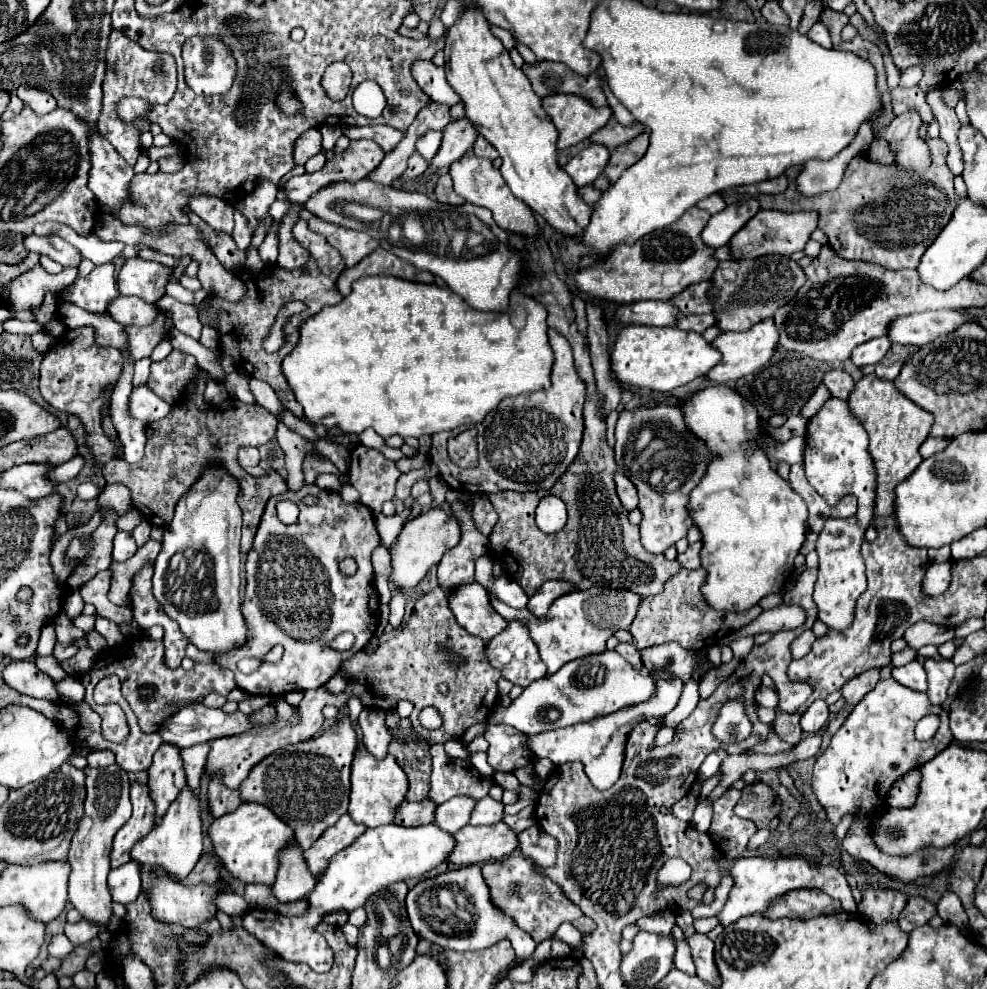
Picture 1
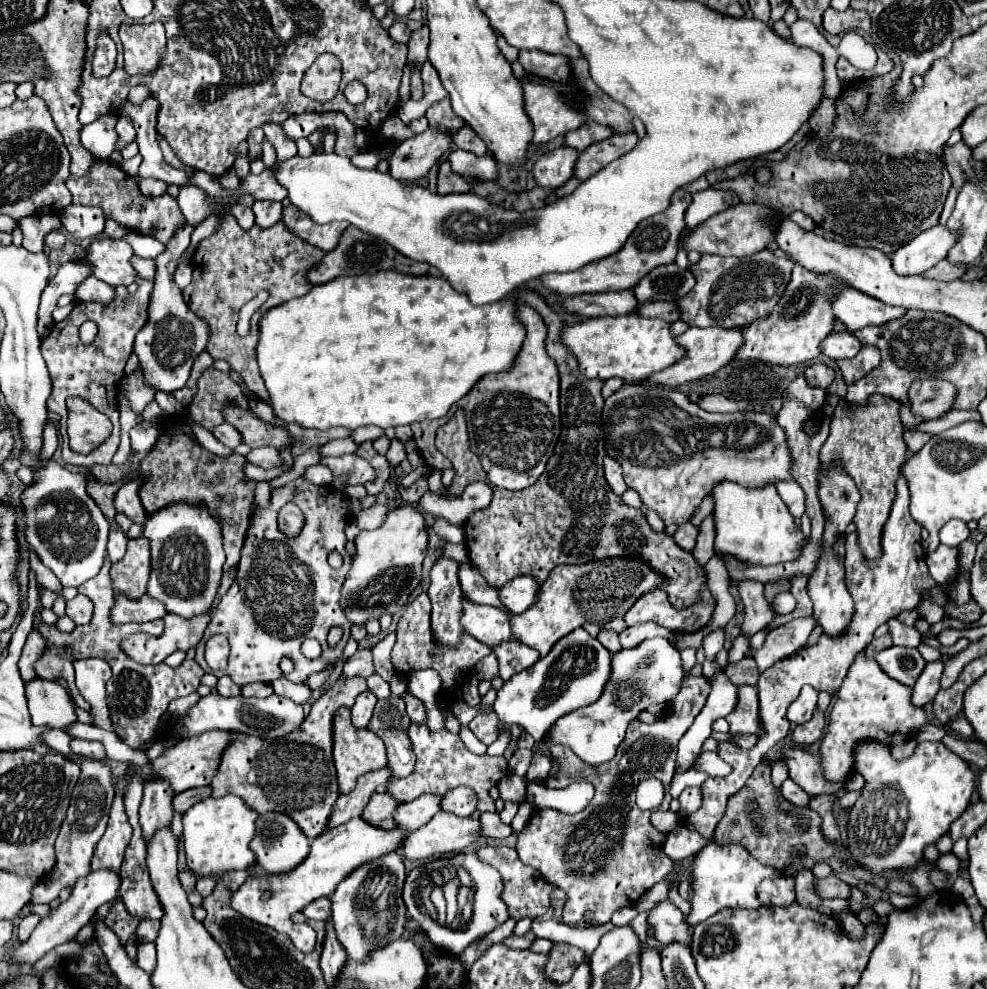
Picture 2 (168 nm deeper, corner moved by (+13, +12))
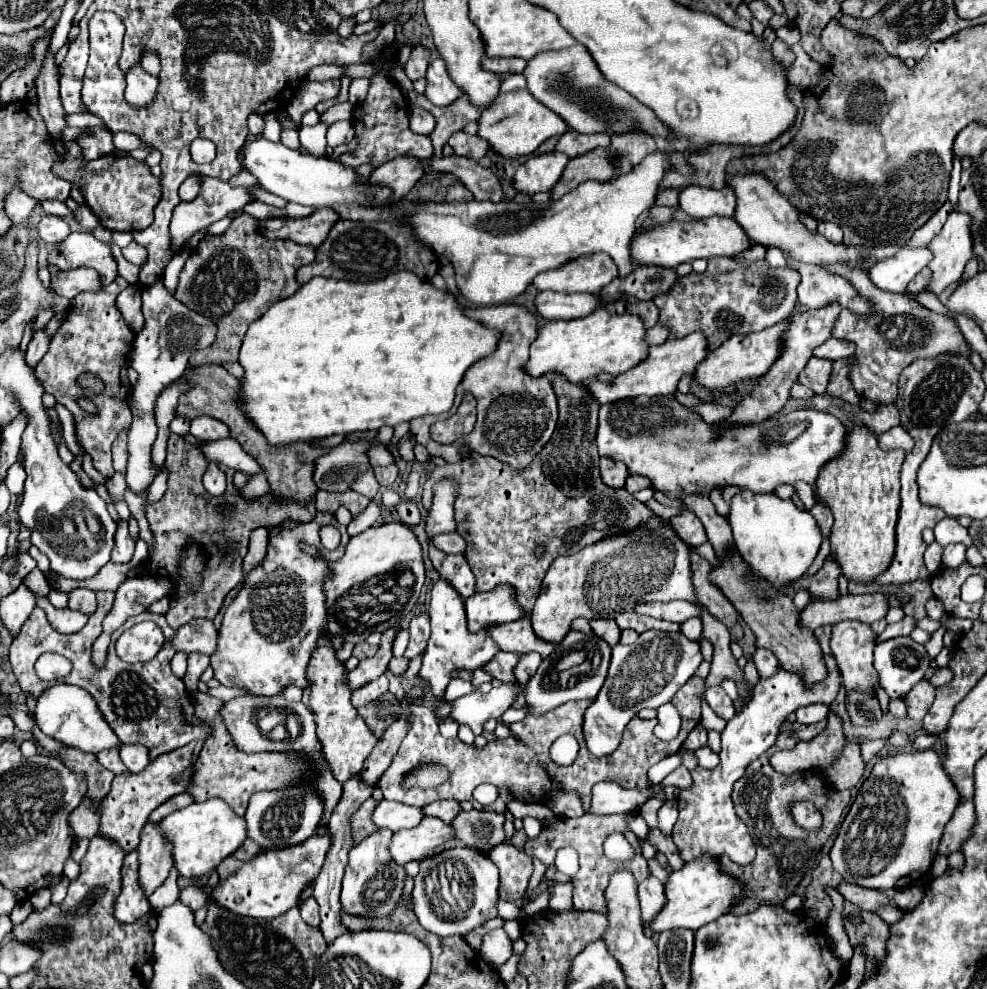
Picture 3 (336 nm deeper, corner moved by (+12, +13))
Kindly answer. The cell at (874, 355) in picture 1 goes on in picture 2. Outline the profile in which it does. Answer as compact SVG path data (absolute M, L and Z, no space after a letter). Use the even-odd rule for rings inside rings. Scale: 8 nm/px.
M833 332L821 342L821 352L833 360L853 358L861 350L861 342L851 332Z

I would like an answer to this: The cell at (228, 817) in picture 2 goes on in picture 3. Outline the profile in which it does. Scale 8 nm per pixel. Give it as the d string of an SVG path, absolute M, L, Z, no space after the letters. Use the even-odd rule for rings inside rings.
M222 799L192 803L180 811L170 813L158 823L164 839L172 843L172 861L178 873L186 879L198 879L214 871L224 857L234 853L246 839L246 821L238 817Z

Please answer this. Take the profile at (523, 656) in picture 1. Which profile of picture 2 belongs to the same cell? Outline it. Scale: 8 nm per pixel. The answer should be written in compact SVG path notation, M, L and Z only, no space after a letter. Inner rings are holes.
M507 640L505 644L497 644L493 654L499 660L499 676L509 680L513 674L533 666L539 660L539 652L521 644L519 640Z

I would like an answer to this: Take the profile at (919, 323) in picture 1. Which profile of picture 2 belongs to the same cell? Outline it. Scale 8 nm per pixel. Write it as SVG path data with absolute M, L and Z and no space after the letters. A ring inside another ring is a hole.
M841 288L839 296L833 302L833 314L851 330L861 330L865 326L887 324L905 316L905 308L887 306L873 296L867 296L855 288Z

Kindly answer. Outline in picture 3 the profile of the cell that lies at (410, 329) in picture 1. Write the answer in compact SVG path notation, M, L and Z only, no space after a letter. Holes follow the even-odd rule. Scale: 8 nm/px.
M402 271L402 273L392 273L386 279L372 281L372 283L356 283L356 281L338 281L338 279L326 279L326 277L314 277L308 283L304 283L292 297L286 297L282 301L276 301L270 305L270 309L250 323L242 347L240 347L240 357L238 363L244 369L244 379L242 379L242 391L238 397L238 403L246 411L246 417L266 435L268 443L274 445L286 445L286 443L296 443L296 441L312 441L318 437L330 437L330 435L350 435L356 431L374 431L374 429L352 429L352 427L382 427L382 425L398 425L402 421L410 421L414 417L422 415L440 415L446 413L452 403L454 403L454 391L458 383L462 381L466 369L476 363L482 357L488 357L494 353L496 343L498 343L498 331L484 327L482 323L468 319L462 315L462 309L454 295L448 291L440 291L432 287L430 281L420 281L416 275Z

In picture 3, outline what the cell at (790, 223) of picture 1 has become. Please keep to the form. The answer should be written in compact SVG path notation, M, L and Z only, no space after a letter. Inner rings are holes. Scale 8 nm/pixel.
M710 217L698 221L670 221L658 227L650 227L634 233L634 243L630 243L630 253L638 261L638 265L658 265L674 269L680 263L688 263L694 259L712 259L716 255L732 257L744 249L748 249L748 235L744 229L726 217Z

